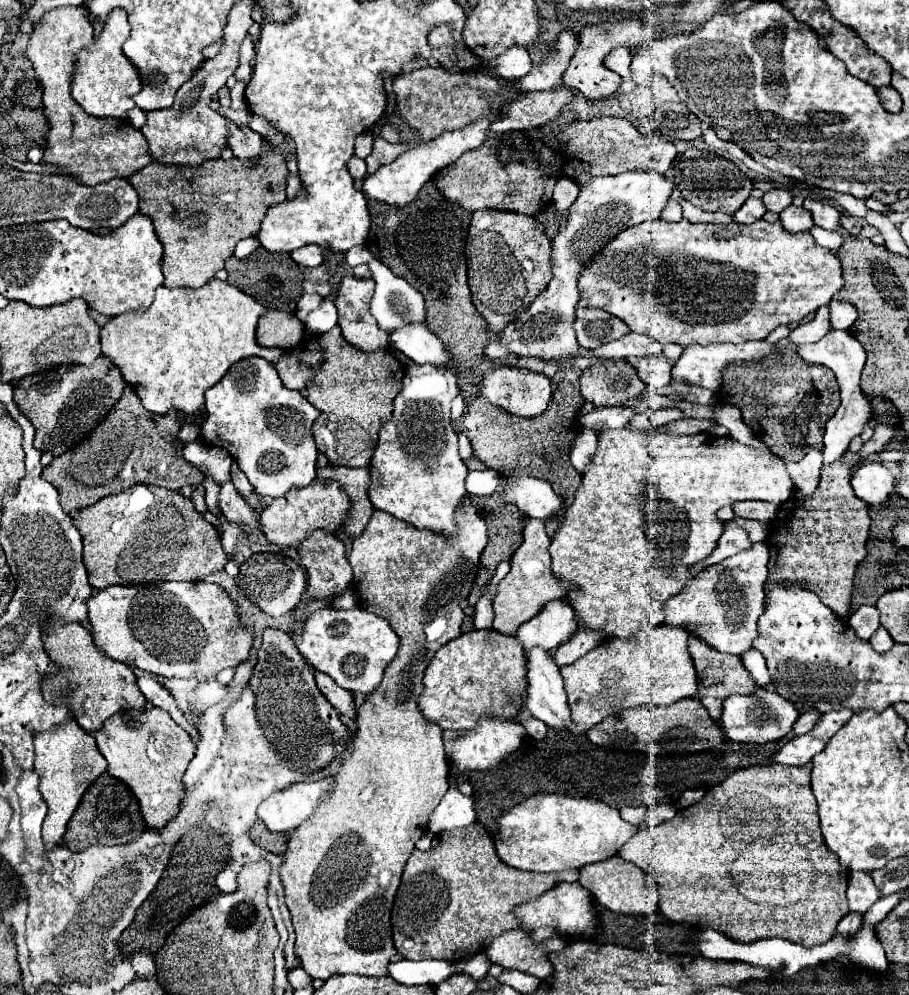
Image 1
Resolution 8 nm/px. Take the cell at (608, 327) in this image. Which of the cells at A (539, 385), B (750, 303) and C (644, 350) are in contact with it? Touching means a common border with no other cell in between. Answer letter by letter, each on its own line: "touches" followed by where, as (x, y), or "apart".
A: apart
B: touches (617, 317)
C: touches (609, 342)

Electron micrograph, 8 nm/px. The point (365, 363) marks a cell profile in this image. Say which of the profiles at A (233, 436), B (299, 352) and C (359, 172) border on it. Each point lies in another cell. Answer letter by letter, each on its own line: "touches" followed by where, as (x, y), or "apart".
A: touches (314, 421)
B: touches (321, 364)
C: apart

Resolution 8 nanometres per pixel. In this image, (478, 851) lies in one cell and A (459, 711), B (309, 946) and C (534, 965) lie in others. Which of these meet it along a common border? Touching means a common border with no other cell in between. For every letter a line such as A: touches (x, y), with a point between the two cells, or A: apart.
A: apart
B: touches (393, 902)
C: touches (498, 936)

